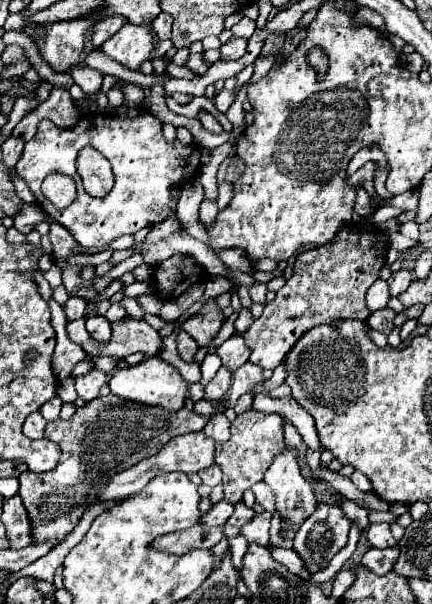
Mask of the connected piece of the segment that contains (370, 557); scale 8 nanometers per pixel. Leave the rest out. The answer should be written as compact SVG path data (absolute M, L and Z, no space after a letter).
M372 547L364 555L362 565L368 567L370 571L374 571L376 575L386 575L388 571L392 571L392 565L396 563L398 553L400 553L398 547L390 547L390 549L376 549L376 547Z

